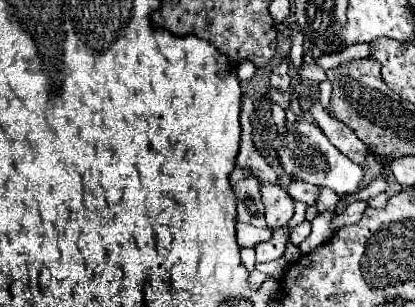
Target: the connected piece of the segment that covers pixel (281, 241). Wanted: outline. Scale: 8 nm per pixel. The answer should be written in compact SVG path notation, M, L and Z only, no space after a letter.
M288 226L284 228L276 228L272 232L272 238L266 242L258 242L254 246L256 250L256 262L270 262L276 260L284 254L284 248L288 244Z

